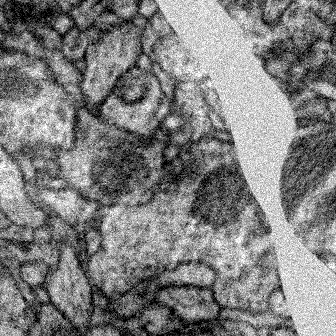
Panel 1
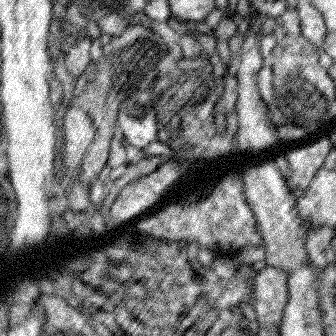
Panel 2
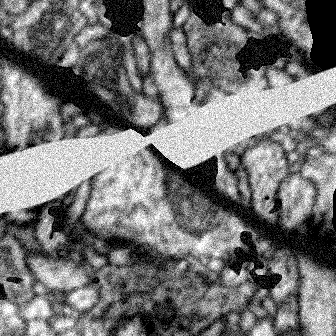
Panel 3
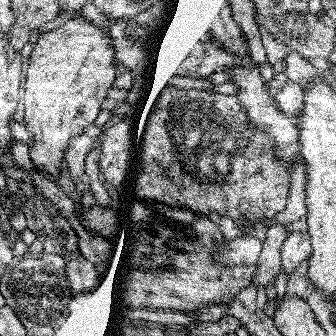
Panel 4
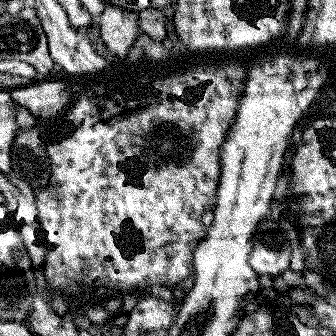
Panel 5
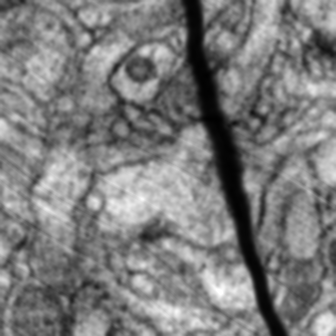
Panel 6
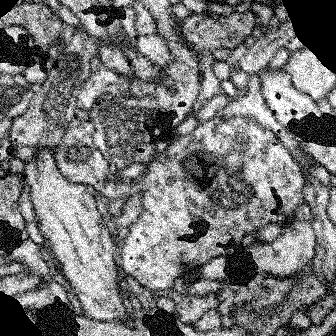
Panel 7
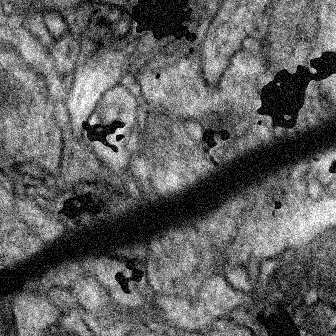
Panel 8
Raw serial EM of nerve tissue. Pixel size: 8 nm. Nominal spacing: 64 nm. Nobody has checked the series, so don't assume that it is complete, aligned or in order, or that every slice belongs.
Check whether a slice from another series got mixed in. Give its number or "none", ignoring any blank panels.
5

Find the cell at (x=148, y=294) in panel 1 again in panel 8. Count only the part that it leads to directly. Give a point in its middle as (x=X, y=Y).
(x=66, y=271)

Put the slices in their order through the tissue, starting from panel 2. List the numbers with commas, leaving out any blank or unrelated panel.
2, 3, 4, 7, 6, 8, 1

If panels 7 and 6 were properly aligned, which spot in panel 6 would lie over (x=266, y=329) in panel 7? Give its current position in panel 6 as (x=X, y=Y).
(x=169, y=324)

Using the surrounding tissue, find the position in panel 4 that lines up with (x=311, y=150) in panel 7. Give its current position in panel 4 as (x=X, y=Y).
(x=308, y=189)

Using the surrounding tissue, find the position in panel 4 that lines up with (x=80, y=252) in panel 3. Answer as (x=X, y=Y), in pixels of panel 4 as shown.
(x=107, y=193)

